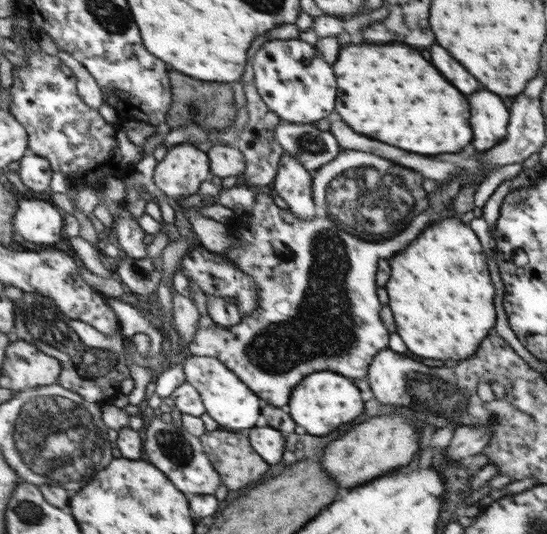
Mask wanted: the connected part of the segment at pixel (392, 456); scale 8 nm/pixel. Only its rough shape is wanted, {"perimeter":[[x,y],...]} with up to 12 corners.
{"perimeter":[[374,416],[324,452],[328,476],[354,488],[408,464],[408,420]]}

